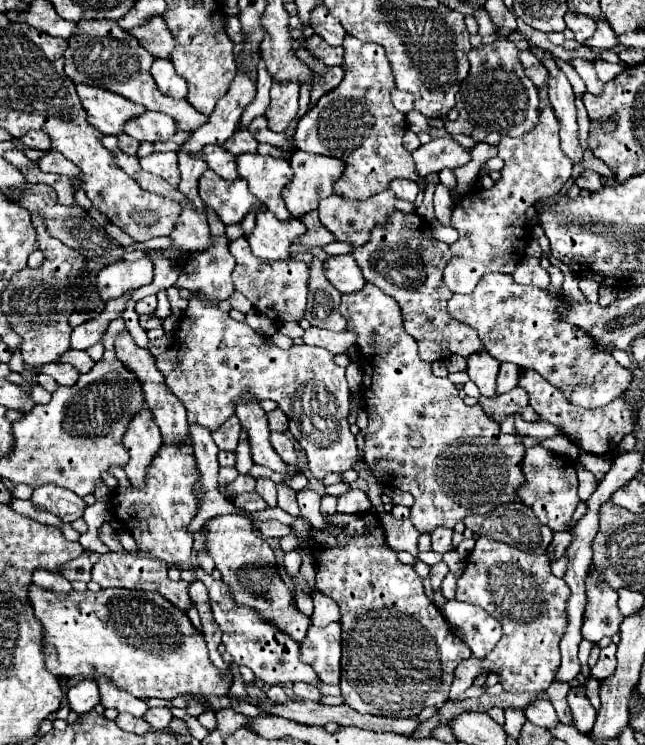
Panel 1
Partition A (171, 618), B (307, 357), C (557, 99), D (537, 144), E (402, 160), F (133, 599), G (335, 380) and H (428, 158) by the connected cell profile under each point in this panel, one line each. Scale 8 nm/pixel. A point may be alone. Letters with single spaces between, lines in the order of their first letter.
A F
B G
C
D
E
H

